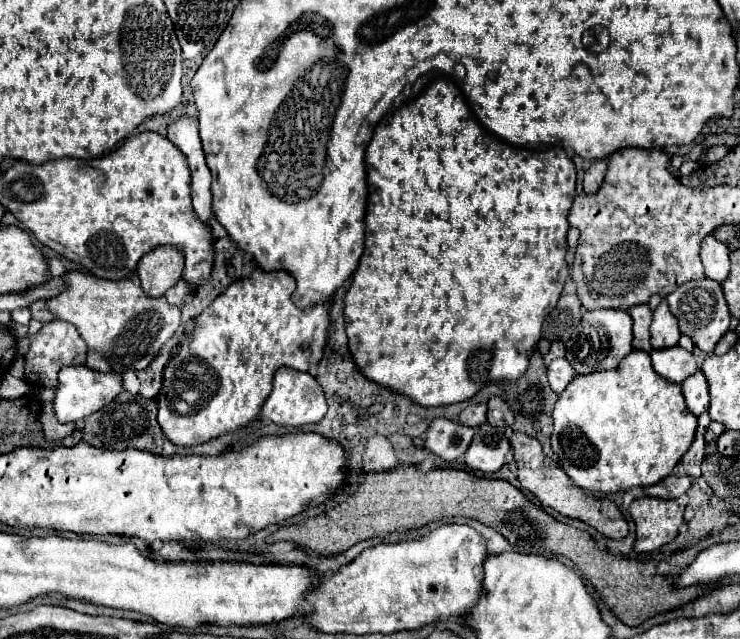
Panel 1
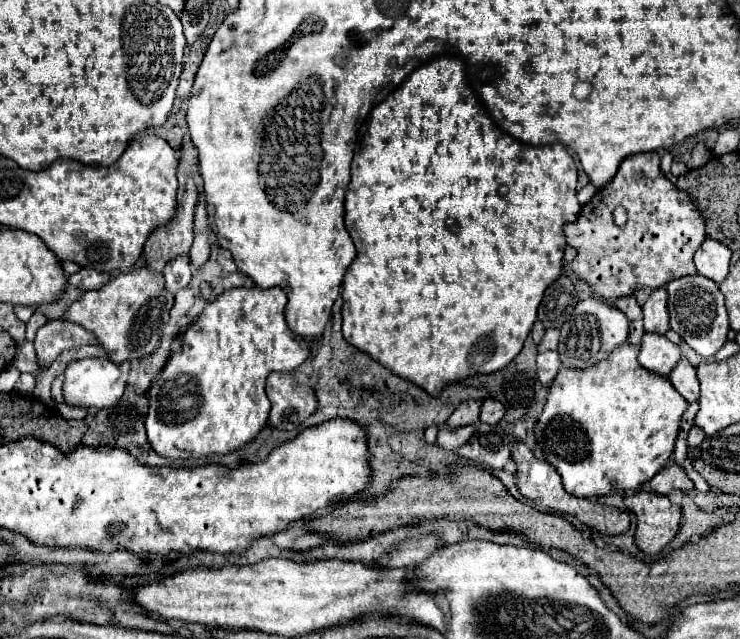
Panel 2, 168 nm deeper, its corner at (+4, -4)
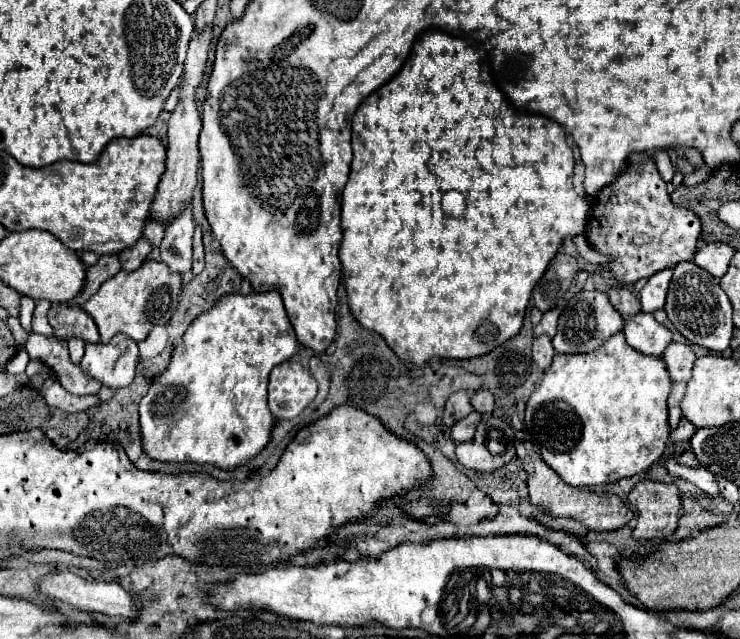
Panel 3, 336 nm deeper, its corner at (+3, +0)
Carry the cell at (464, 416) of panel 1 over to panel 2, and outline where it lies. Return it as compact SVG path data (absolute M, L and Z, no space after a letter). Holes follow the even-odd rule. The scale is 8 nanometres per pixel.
M467 399L463 401L449 417L447 425L457 429L457 427L465 427L465 425L473 425L477 419L479 419L479 411L481 411L481 405L479 401L473 401L473 399Z

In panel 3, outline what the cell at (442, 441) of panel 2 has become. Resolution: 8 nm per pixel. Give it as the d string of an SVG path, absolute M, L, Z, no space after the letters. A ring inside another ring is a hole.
M472 411L466 419L458 421L458 423L452 427L452 431L450 431L452 441L454 441L454 443L470 441L470 439L474 437L474 433L476 433L476 427L478 427L480 419L482 419L482 415L480 415L480 413L476 413L476 411Z

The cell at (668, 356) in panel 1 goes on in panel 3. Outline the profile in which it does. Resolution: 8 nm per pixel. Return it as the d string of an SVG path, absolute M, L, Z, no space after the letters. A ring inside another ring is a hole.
M636 313L626 323L622 333L630 347L638 349L640 353L660 357L668 343L672 343L672 333L668 327L658 323L652 313Z

